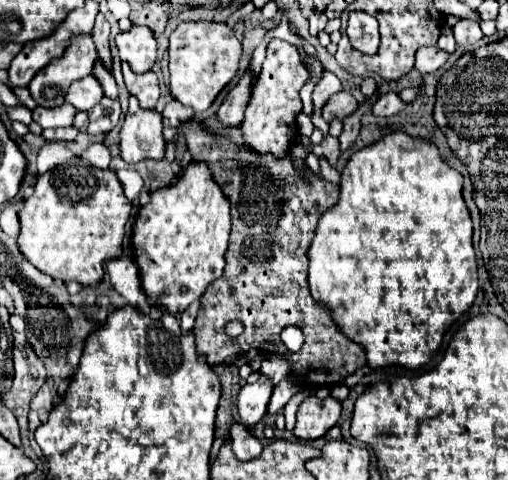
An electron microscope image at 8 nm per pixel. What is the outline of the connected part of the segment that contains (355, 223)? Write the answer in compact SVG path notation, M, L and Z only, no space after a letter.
M395 131L395 133L385 135L383 139L375 141L373 145L367 145L361 151L353 153L353 157L345 163L345 167L341 171L341 181L339 181L339 201L337 201L337 205L333 205L331 209L327 209L321 215L321 221L317 225L317 233L315 233L311 247L309 247L311 295L317 301L329 305L333 319L337 321L337 325L341 327L341 331L347 337L351 337L353 341L357 341L365 347L367 363L371 369L379 369L379 367L387 367L387 365L403 365L409 369L417 369L431 359L431 355L439 349L441 337L447 331L447 327L471 307L471 303L477 295L477 289L479 289L479 285L477 285L477 261L475 261L471 235L473 235L471 215L469 215L469 209L463 201L463 175L459 171L455 171L453 167L449 167L441 159L437 145L433 145L425 139Z

